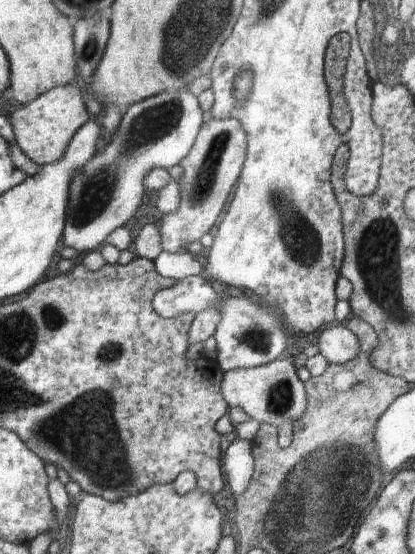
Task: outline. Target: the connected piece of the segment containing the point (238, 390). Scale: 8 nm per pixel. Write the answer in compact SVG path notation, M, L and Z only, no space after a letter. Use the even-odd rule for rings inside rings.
M276 359L256 368L239 368L223 373L221 395L229 408L242 408L250 418L273 424L278 428L277 443L288 448L293 439L293 422L300 418L307 407L305 383L312 374L305 366L298 369L290 359Z

